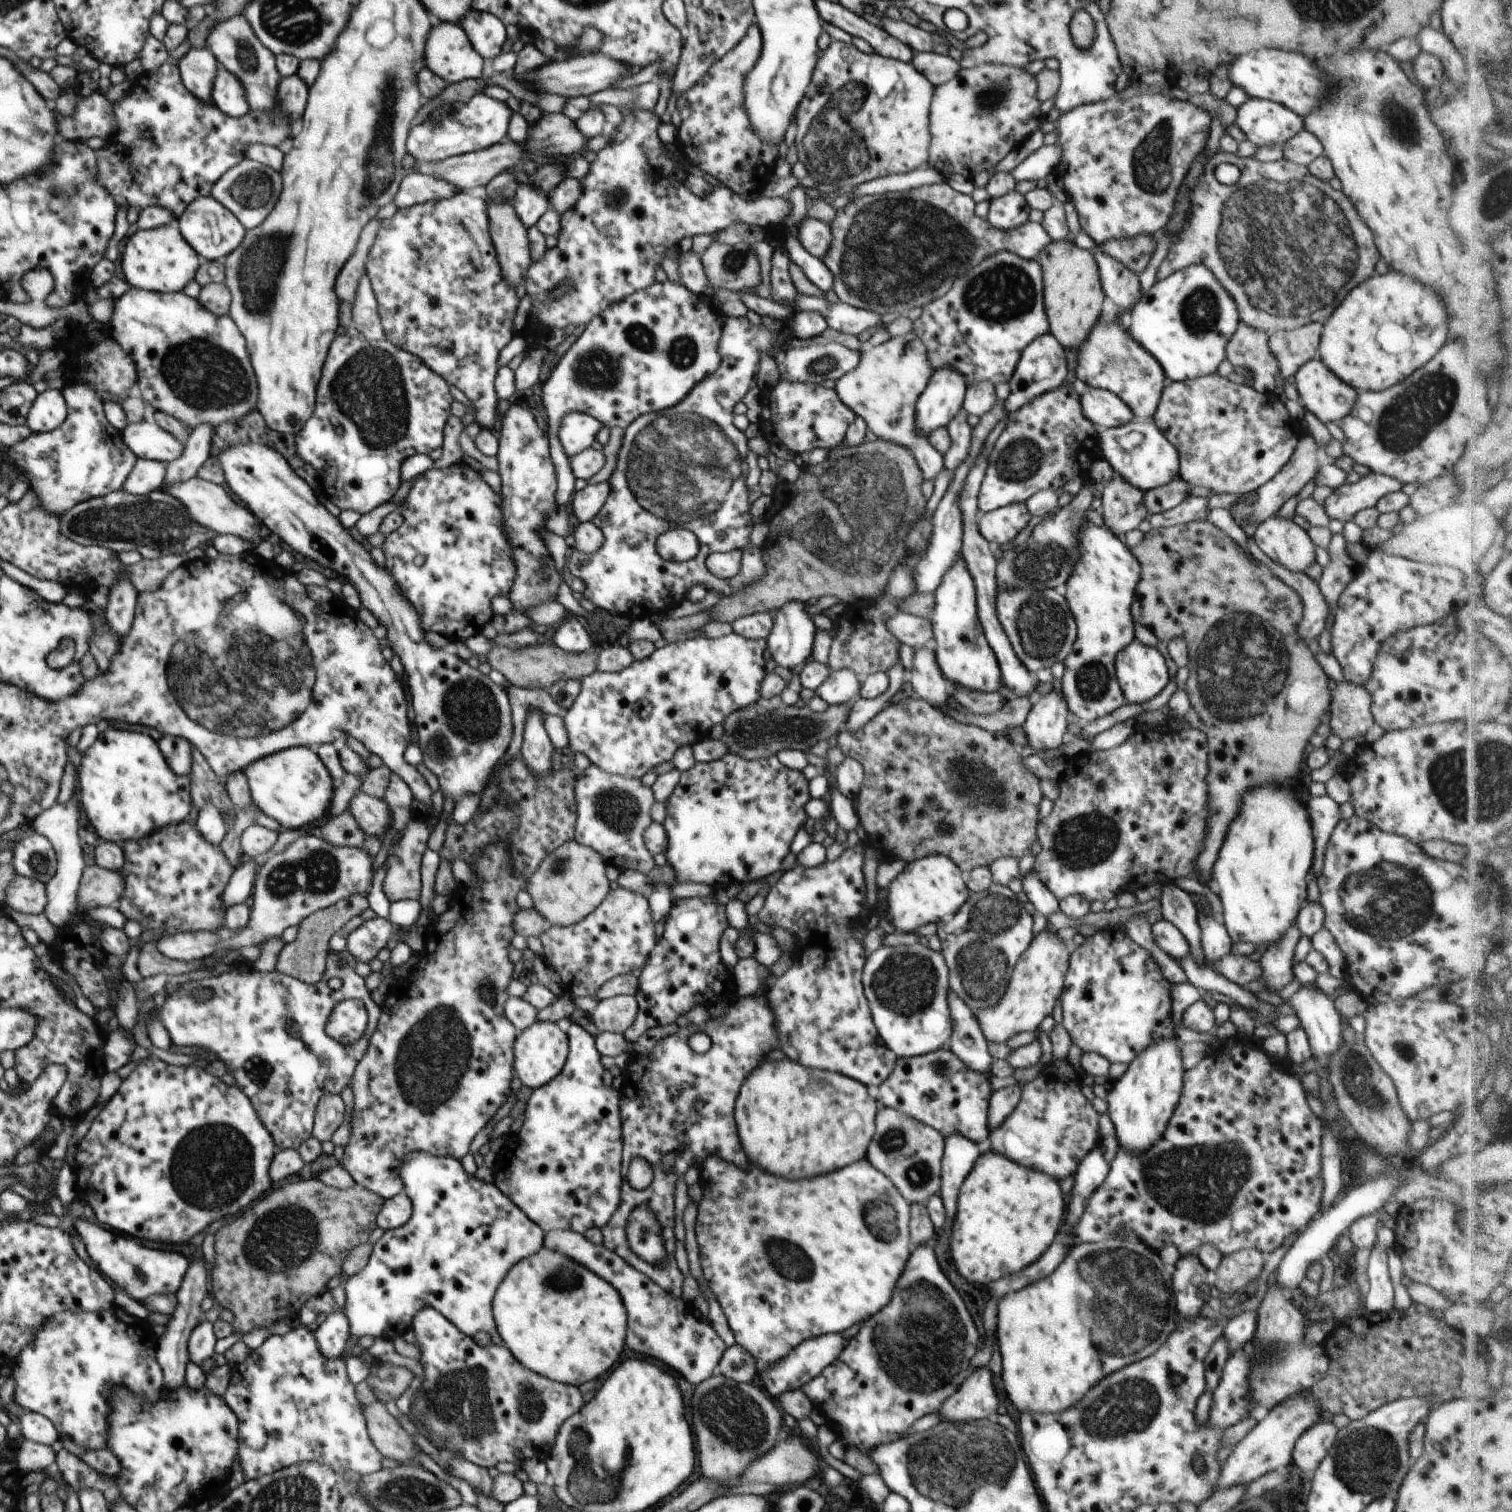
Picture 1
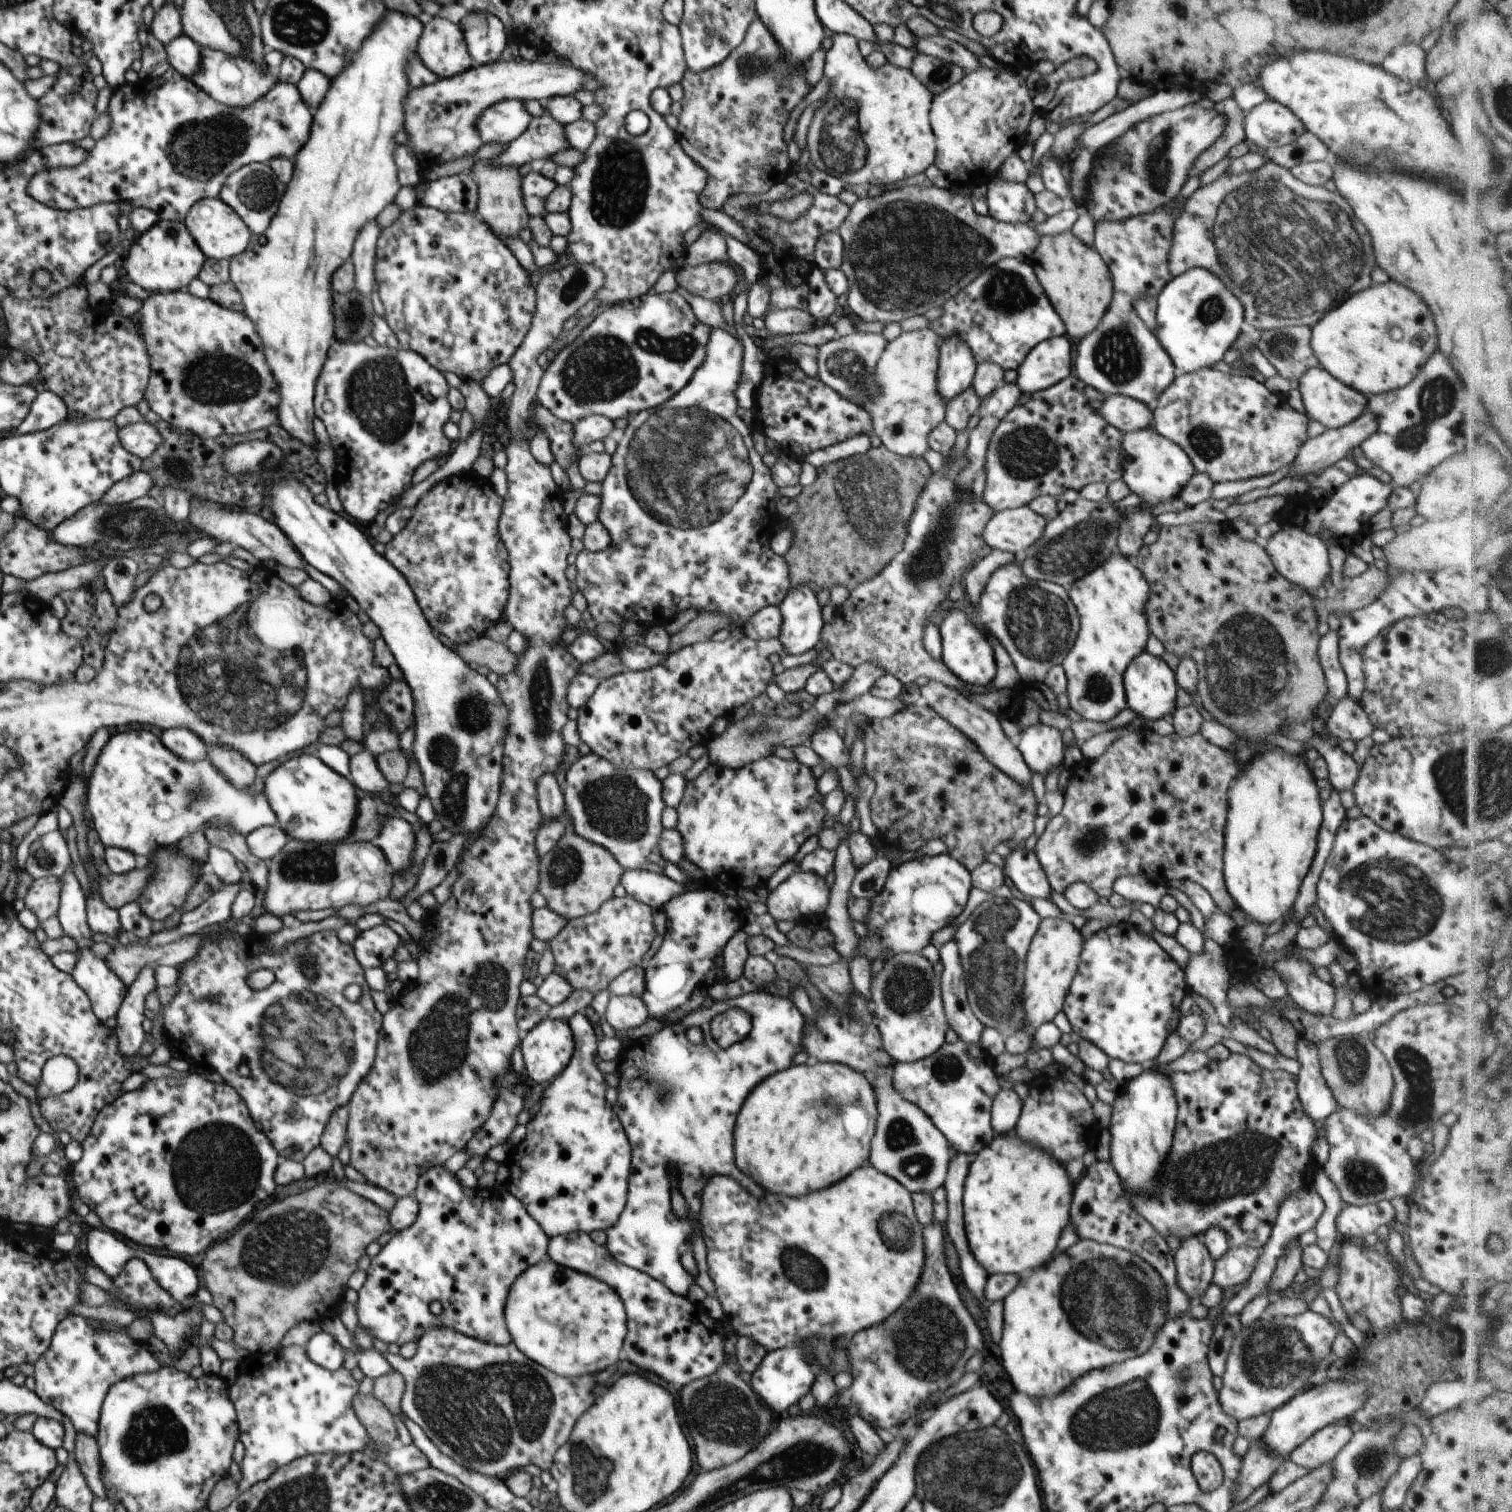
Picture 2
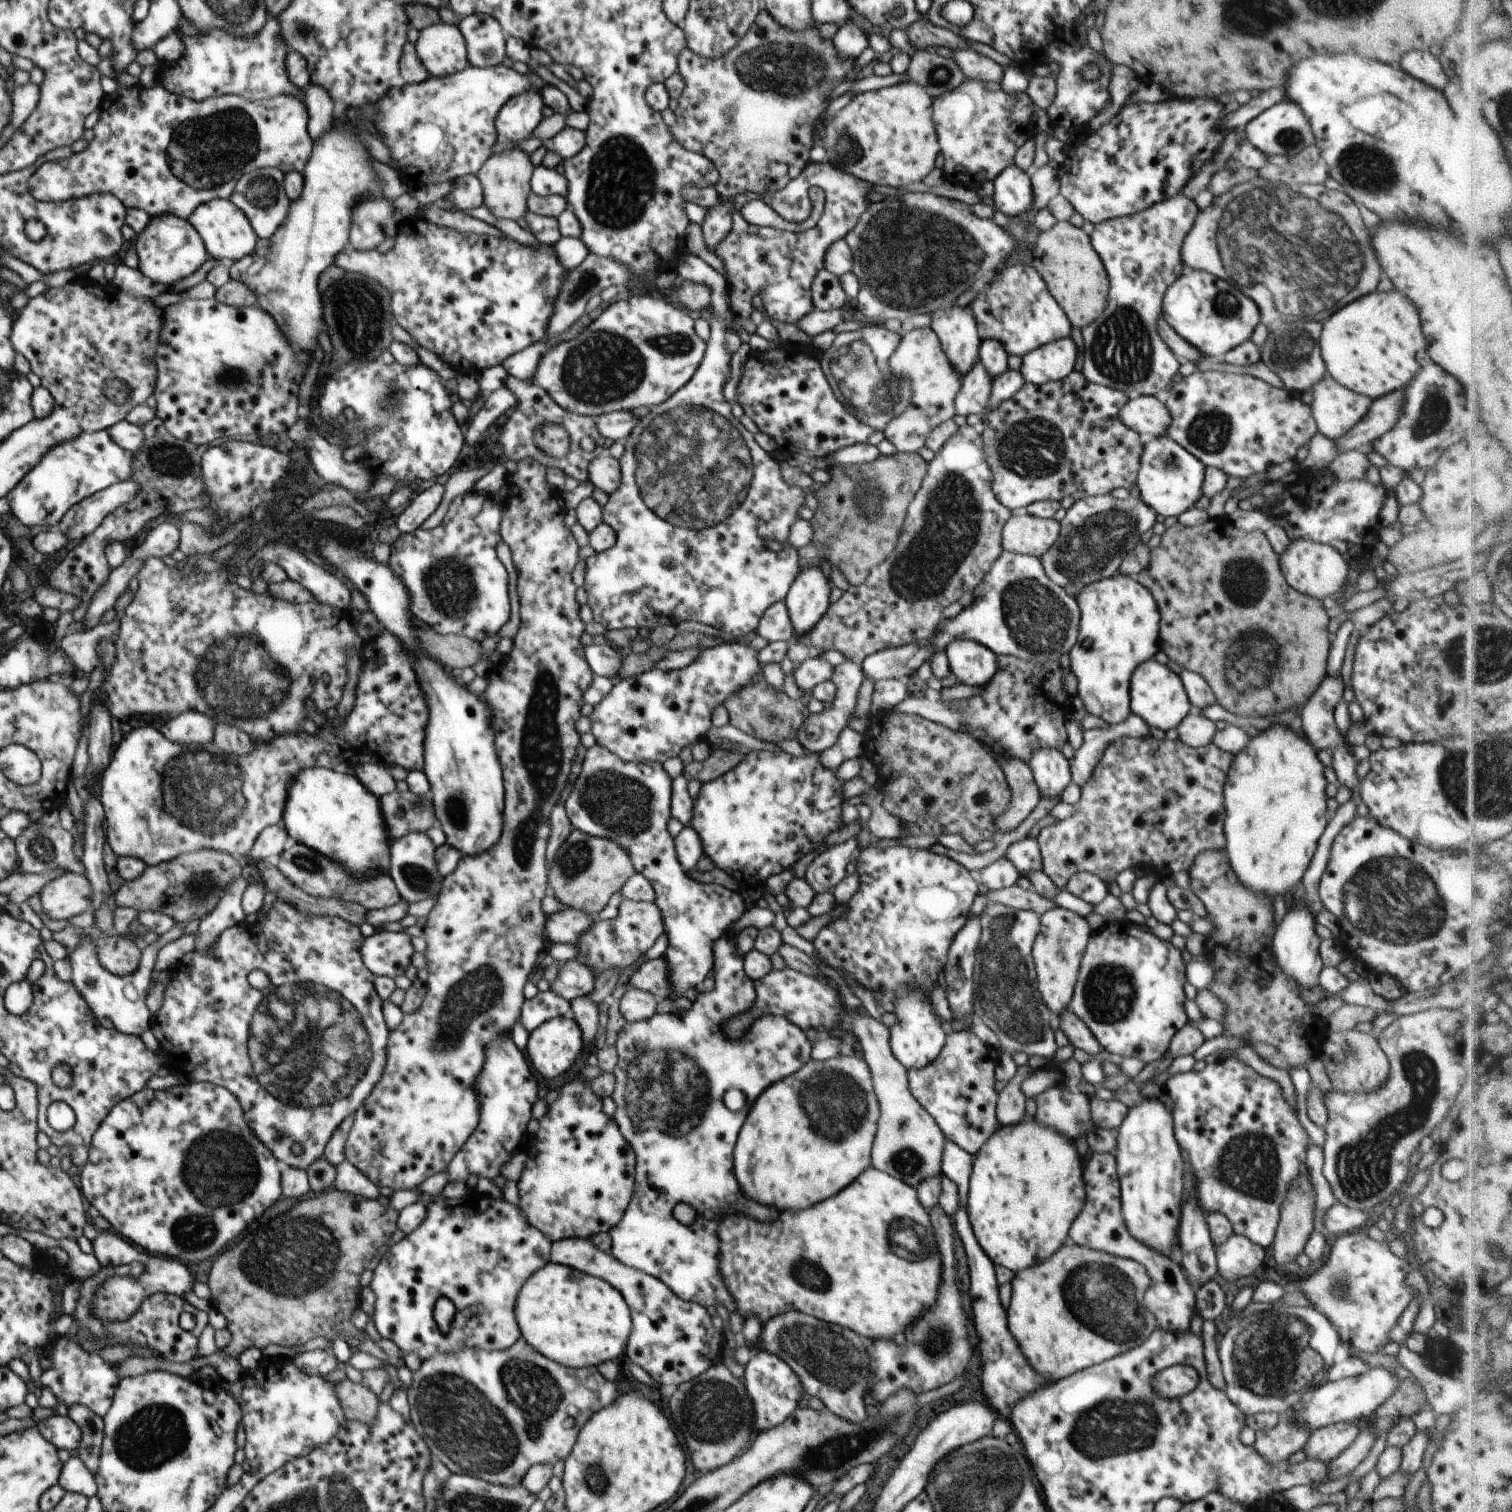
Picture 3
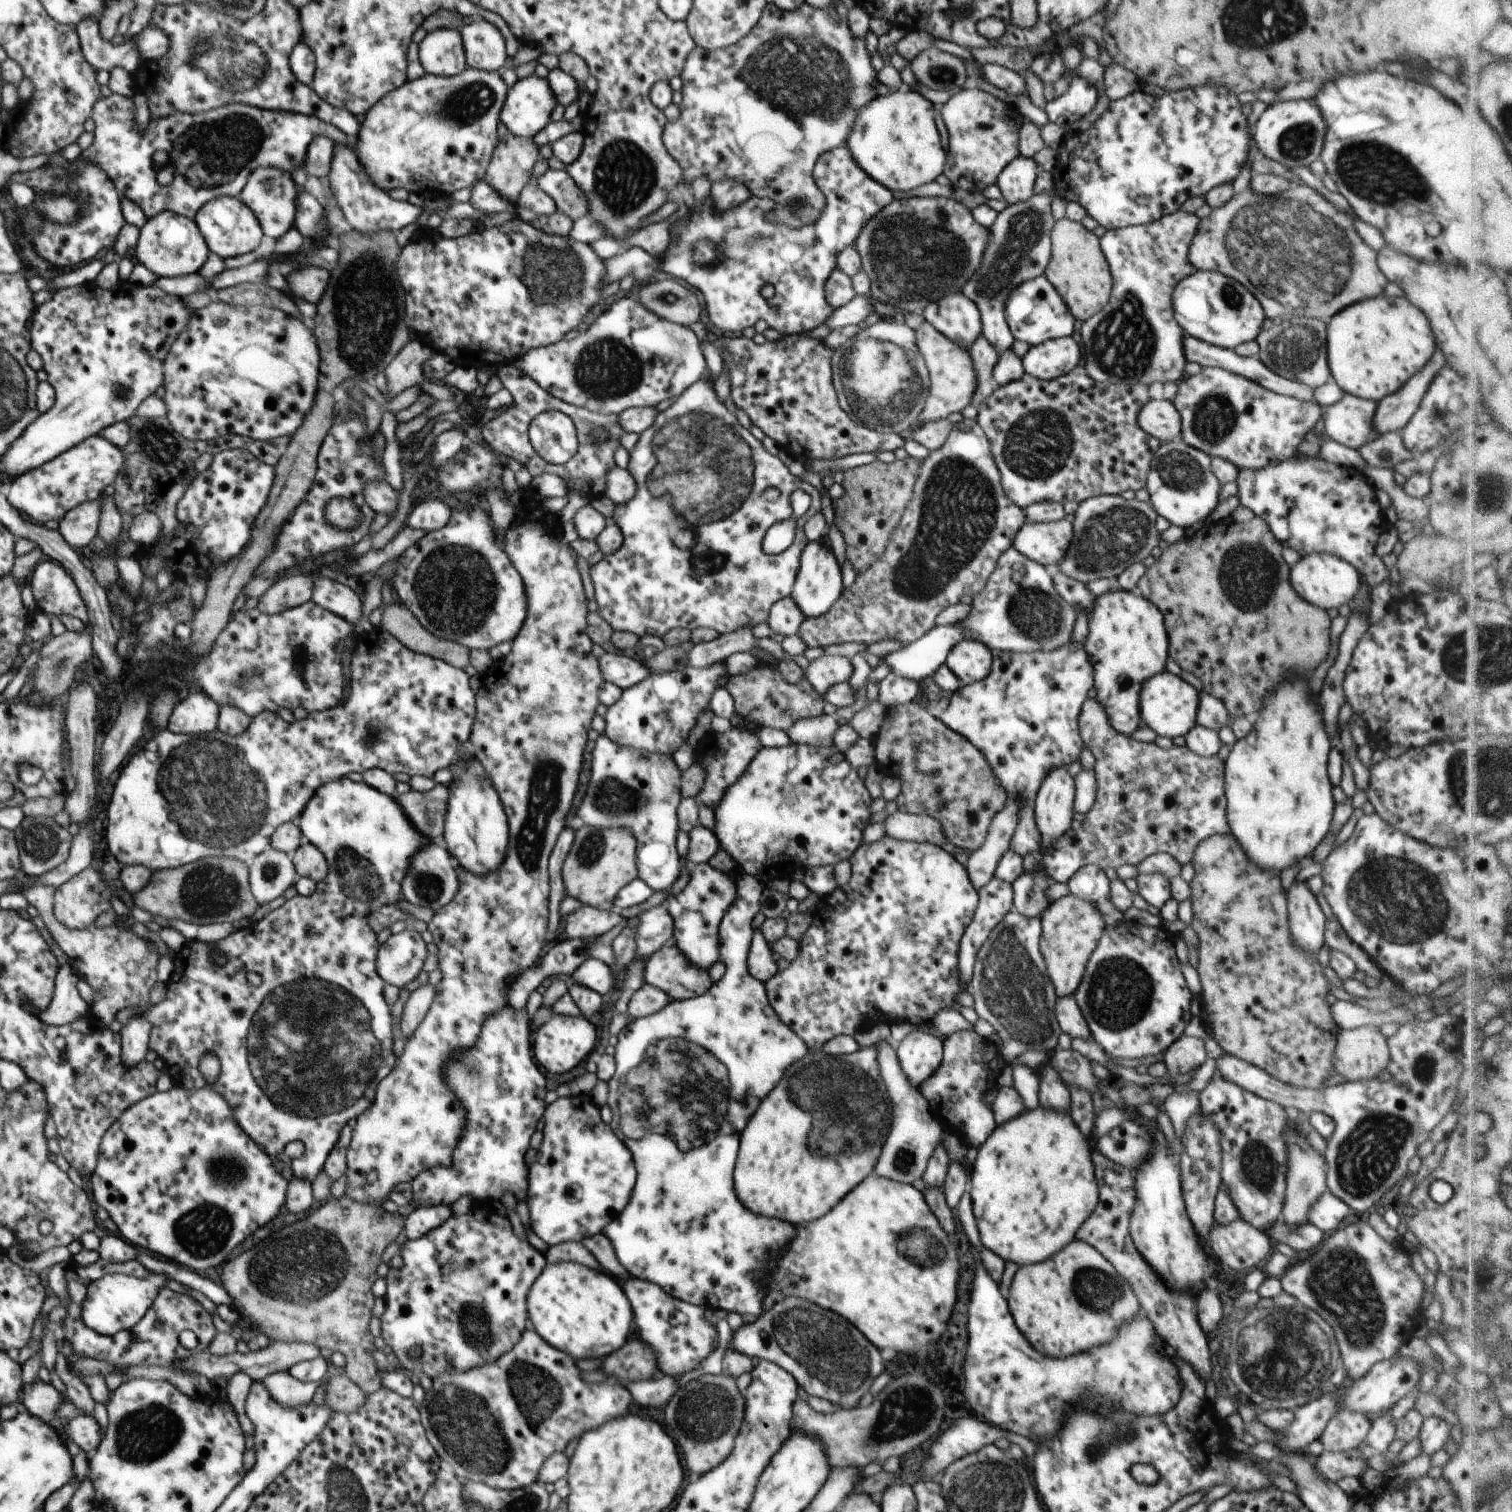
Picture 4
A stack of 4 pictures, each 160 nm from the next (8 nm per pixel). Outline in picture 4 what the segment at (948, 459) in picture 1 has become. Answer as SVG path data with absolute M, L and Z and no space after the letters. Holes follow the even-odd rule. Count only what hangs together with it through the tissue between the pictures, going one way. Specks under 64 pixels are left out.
M980 335L970 346L973 370L977 372L977 390L973 394L973 405L977 408L995 389L993 368L999 361L999 350L984 335Z

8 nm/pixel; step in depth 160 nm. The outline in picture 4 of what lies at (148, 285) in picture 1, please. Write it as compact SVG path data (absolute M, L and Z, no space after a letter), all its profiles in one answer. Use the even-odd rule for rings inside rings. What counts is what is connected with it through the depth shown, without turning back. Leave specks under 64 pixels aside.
M172 211L158 213L156 217L147 219L140 229L132 257L158 277L181 277L198 273L210 254L208 241L200 227L184 215Z

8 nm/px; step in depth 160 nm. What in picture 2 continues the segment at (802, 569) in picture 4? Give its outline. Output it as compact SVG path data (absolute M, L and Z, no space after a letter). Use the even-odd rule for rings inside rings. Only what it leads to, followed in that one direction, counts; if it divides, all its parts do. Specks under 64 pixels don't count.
M807 584L791 587L779 604L782 626L779 639L784 645L784 656L802 654L820 642L824 626L822 607L817 592Z

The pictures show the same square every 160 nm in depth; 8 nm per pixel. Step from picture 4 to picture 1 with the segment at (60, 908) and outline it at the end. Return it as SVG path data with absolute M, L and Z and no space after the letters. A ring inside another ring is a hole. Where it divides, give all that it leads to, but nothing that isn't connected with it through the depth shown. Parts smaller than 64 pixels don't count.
M18 875L5 891L5 904L11 911L37 915L48 908L48 885L41 879Z

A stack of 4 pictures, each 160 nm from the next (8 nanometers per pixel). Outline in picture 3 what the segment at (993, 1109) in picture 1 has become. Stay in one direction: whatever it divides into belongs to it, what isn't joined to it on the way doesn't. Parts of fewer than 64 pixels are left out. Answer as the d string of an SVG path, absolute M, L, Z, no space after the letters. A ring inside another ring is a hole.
M1028 1066L1018 1068L1016 1075L999 1093L996 1116L1000 1126L1014 1126L1026 1120L1026 1098L1020 1085L1030 1074L1031 1069Z

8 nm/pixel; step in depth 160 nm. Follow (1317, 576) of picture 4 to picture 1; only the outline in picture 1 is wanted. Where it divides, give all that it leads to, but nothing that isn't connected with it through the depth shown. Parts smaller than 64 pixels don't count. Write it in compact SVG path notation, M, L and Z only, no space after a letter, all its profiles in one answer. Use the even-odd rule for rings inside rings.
M1271 516L1258 525L1253 539L1268 558L1291 573L1305 574L1316 562L1316 545L1294 521Z

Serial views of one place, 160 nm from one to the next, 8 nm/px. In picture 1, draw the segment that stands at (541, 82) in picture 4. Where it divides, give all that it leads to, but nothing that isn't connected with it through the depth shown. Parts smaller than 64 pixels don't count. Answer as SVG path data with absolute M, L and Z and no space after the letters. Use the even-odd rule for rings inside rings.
M478 92L469 102L460 102L454 106L452 112L438 123L425 120L422 124L411 128L407 136L406 150L417 161L437 163L456 155L491 147L508 139L508 126L512 113L506 101L498 101L483 92Z

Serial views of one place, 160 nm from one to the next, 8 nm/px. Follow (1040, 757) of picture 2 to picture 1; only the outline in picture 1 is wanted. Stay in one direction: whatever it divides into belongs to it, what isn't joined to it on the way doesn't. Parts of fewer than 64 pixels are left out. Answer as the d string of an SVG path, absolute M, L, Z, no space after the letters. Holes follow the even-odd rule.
M1055 690L1033 704L1026 722L1021 726L1032 750L1041 755L1050 748L1059 748L1067 740L1068 710L1065 698Z

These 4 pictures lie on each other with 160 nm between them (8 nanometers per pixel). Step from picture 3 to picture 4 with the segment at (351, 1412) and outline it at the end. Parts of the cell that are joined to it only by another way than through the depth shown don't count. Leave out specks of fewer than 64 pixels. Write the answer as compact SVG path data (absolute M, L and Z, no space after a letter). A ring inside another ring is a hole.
M346 1374L330 1377L324 1386L325 1404L333 1412L351 1413L365 1403L367 1395Z

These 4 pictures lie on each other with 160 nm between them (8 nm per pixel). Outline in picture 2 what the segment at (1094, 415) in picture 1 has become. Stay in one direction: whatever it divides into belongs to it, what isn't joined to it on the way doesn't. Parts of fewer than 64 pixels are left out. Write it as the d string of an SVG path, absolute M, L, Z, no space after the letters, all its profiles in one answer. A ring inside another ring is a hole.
M1109 395L1101 408L1102 416L1123 433L1152 428L1153 412L1139 400L1124 395Z

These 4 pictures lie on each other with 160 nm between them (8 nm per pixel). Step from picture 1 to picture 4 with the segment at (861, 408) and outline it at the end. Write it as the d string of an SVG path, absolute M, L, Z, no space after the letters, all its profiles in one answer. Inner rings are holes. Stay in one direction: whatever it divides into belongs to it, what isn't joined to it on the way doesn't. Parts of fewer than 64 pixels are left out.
M928 321L922 322L915 330L915 337L931 378L930 394L915 423L917 427L926 421L946 419L952 412L962 412L972 403L973 394L977 390L977 372L973 370L970 351L957 342L952 342L945 334L939 333Z

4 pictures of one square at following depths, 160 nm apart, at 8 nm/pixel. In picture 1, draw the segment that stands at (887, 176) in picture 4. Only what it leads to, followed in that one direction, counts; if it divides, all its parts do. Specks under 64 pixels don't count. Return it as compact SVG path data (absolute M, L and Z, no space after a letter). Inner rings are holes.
M832 40L817 60L812 80L799 102L795 143L799 160L809 175L821 184L857 187L872 179L912 172L926 165L931 147L929 110L935 87L912 63L866 54L853 44Z

